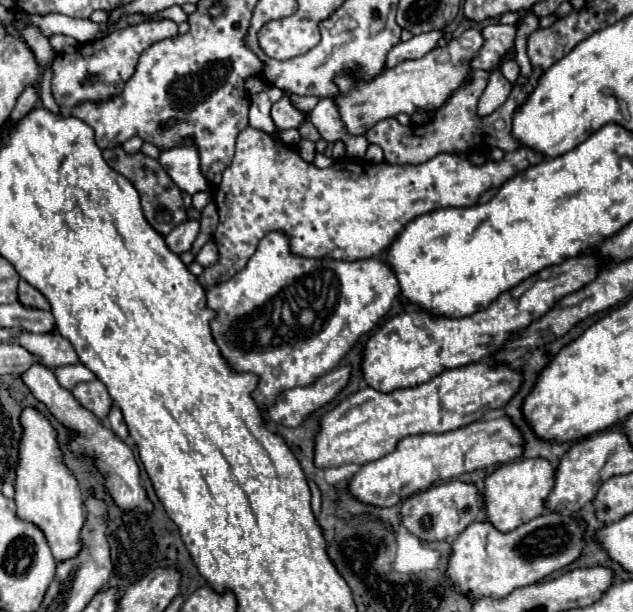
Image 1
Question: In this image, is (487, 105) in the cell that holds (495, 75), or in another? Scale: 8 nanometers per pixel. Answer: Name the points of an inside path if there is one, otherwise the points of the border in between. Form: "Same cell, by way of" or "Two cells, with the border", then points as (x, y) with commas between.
Same cell, by way of (494, 90)

